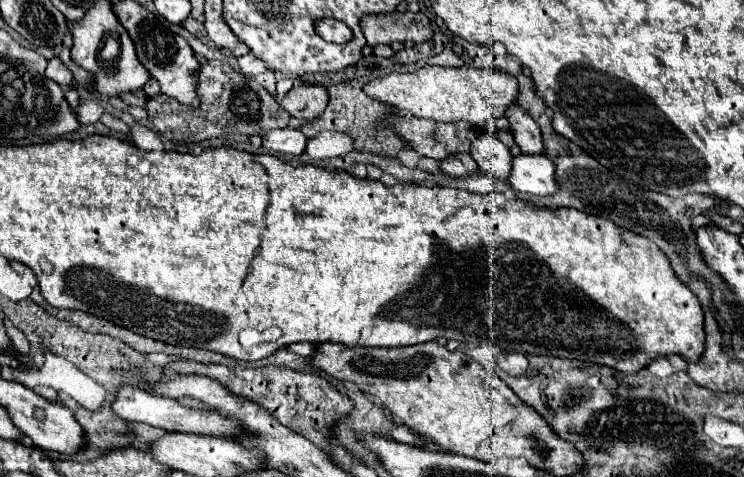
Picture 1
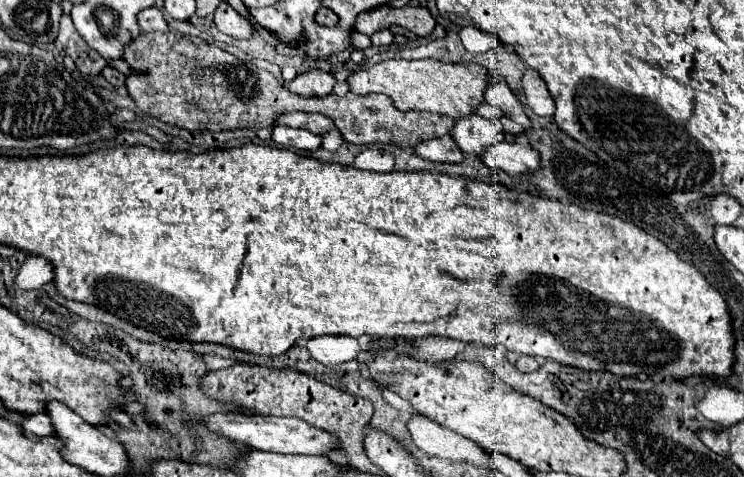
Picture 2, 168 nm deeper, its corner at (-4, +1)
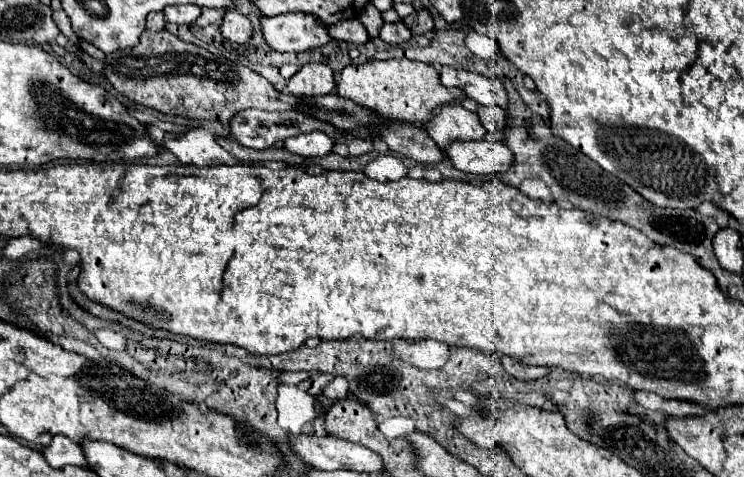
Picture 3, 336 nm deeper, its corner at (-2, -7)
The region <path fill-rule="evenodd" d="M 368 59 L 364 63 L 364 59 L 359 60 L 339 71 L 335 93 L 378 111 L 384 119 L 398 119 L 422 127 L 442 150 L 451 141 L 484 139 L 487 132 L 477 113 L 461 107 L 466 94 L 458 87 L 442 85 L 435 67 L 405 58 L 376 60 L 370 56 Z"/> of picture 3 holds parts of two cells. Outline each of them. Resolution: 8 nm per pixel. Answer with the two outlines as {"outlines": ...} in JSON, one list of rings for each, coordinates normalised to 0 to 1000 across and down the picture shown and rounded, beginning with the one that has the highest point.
{"outlines":[[[[497,117],[495,124],[489,132],[489,124],[483,126],[456,149],[450,195],[508,233],[516,249],[535,249],[565,264],[581,245],[587,224],[620,222],[621,210],[628,203],[616,182],[594,178],[587,145],[573,132],[544,122],[505,126]]],[[[613,220],[587,224],[565,266],[594,314],[606,296],[647,294],[655,279],[641,237]]]]}

